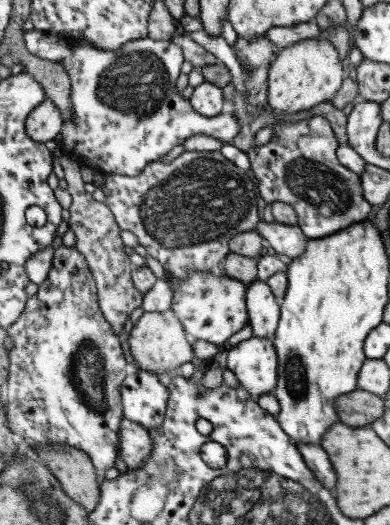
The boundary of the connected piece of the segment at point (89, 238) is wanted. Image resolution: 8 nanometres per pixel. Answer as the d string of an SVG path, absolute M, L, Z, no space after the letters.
M61 153L58 156L63 169L63 179L66 181L66 191L70 194L71 203L65 212L68 229L75 235L74 247L84 256L92 279L95 281L96 297L99 310L104 319L110 324L112 331L120 333L130 312L141 305L141 294L131 280L131 264L127 254L124 253L124 245L120 241L118 232L121 230L114 221L112 212L102 203L95 201L82 186L84 181L78 173L80 165L72 161L68 155Z

